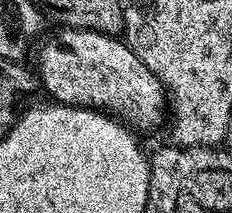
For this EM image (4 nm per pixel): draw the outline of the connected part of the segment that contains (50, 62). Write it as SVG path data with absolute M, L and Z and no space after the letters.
M63 27L62 32L55 34L51 40L41 41L42 49L38 52L38 68L36 76L41 87L46 87L46 92L51 101L59 104L72 104L76 108L97 108L123 122L131 129L154 128L158 123L163 123L164 113L168 108L168 97L162 84L132 54L125 39L118 36L106 36L103 32L93 32L83 28Z

